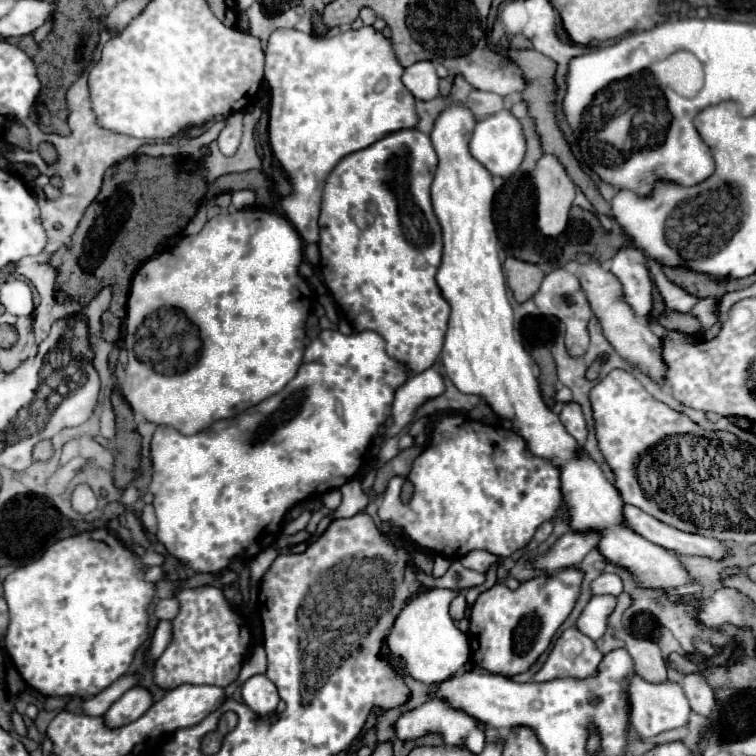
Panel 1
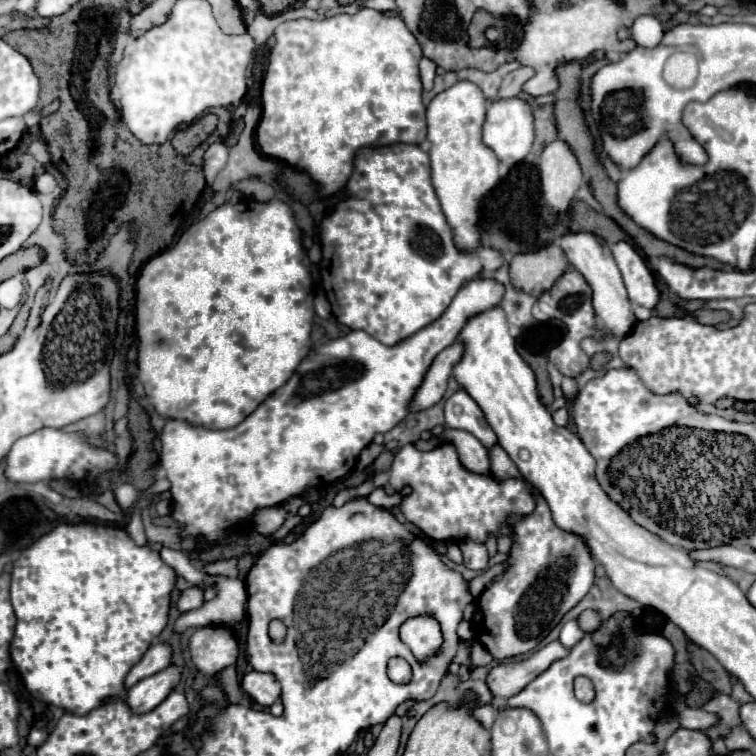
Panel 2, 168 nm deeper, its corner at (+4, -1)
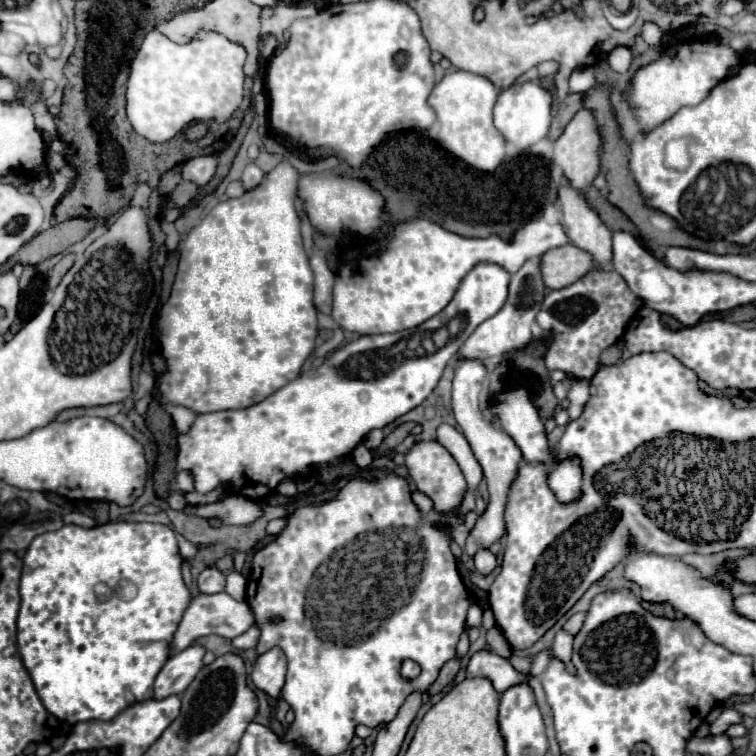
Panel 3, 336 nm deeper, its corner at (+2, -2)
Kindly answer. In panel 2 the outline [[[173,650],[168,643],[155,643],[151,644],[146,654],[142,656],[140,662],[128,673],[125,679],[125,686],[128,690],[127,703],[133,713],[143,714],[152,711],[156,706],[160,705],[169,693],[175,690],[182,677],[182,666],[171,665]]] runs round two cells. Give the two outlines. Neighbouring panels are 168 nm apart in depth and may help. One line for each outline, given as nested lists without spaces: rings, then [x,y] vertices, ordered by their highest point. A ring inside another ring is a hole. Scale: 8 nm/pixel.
[[[155,643],[151,644],[146,654],[142,656],[140,662],[128,673],[125,679],[126,689],[130,689],[133,685],[144,679],[144,677],[150,677],[158,671],[169,667],[171,664],[173,650],[168,643]]]
[[[170,665],[138,681],[128,689],[127,703],[133,713],[143,714],[160,705],[169,693],[175,690],[182,677],[182,666]]]

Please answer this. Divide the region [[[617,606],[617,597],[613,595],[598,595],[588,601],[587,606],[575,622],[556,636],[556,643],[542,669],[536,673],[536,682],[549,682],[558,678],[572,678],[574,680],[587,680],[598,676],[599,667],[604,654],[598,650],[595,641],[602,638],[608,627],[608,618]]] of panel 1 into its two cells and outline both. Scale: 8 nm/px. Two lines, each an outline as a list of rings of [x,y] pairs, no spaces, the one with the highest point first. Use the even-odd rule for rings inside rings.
[[[598,595],[588,601],[587,606],[575,622],[578,630],[592,640],[604,636],[608,627],[608,618],[617,606],[617,597],[613,595]]]
[[[577,625],[567,627],[556,638],[548,659],[536,673],[536,682],[558,678],[587,680],[598,676],[605,655],[598,650],[595,640],[578,630]]]

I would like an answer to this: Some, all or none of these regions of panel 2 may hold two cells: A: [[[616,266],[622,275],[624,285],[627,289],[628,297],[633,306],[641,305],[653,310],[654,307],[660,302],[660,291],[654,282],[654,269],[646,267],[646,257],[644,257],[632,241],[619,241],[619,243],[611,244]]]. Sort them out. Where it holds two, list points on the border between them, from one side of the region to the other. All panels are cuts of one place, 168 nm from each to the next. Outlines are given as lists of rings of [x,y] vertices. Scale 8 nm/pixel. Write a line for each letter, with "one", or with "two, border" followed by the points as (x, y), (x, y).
A: one

